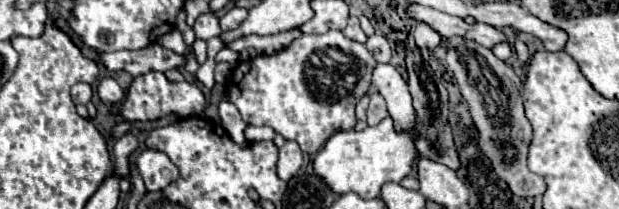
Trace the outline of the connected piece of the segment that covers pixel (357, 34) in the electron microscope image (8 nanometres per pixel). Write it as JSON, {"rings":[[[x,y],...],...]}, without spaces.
{"rings":[[[355,16],[349,18],[349,24],[347,24],[347,28],[343,30],[343,34],[345,34],[347,38],[355,40],[355,42],[361,42],[361,44],[365,44],[365,40],[367,40],[365,32],[363,32],[361,26],[359,26],[359,18],[355,18]]]}

